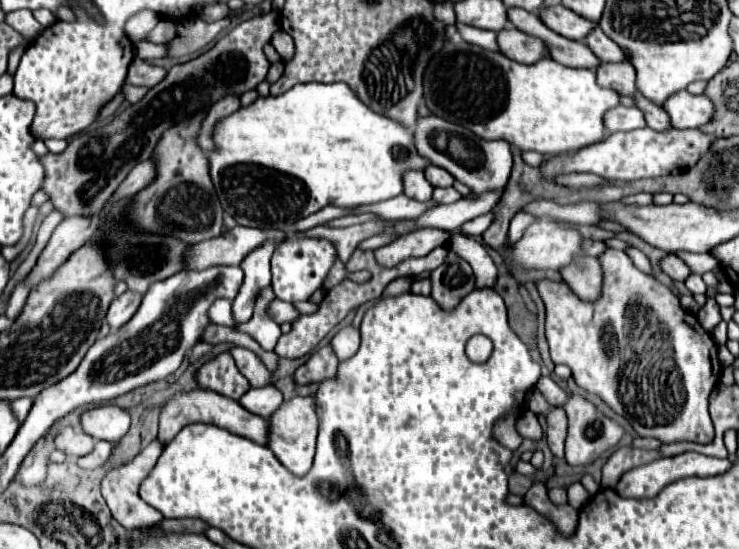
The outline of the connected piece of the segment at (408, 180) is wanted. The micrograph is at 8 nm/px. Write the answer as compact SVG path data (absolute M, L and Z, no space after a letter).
M408 170L406 174L402 174L402 180L404 180L404 190L402 194L406 194L408 198L414 198L414 200L430 200L432 198L432 184L424 178L424 172L420 170Z

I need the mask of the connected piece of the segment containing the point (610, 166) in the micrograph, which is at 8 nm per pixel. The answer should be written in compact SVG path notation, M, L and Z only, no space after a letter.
M640 128L630 132L614 132L606 140L586 146L578 150L574 156L562 156L552 158L544 168L542 176L546 180L552 180L556 174L566 172L592 172L602 178L614 178L614 180L636 180L636 178L656 178L656 176L668 176L668 174L682 174L688 168L692 168L710 148L714 136L702 134L698 130L666 130L666 134L658 130Z

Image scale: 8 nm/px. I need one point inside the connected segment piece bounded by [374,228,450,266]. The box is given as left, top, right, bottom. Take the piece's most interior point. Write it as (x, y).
(421, 242)

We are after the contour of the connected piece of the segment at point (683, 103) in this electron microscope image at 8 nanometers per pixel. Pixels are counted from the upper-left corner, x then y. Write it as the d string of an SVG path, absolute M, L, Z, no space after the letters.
M686 90L672 94L664 106L676 128L698 128L712 118L712 102L702 94L694 96Z

